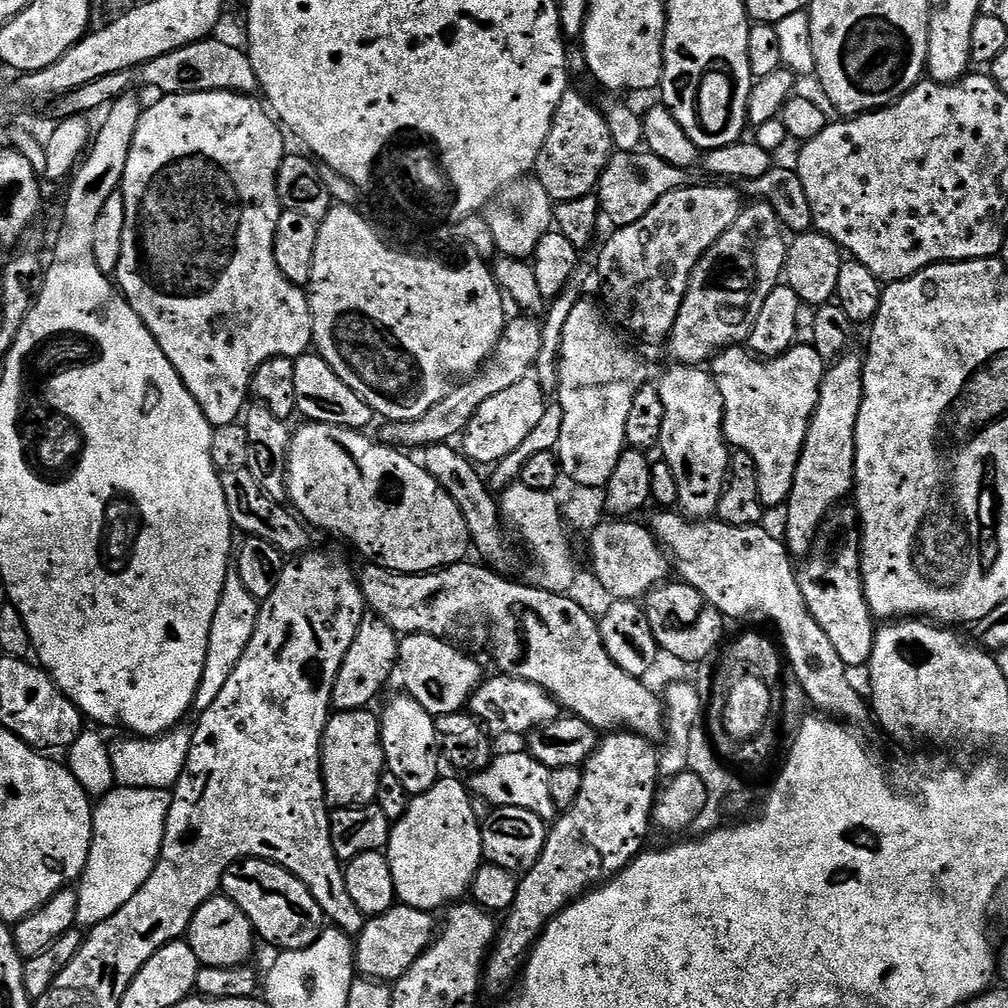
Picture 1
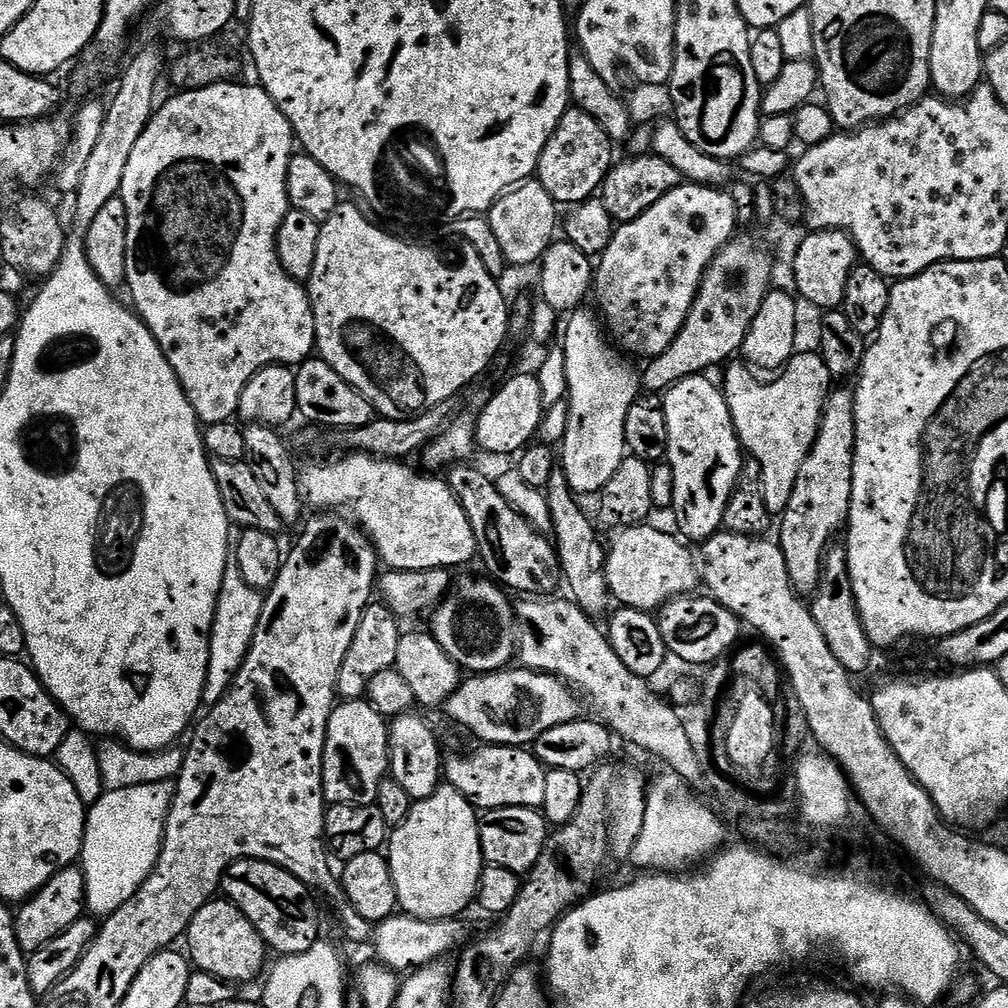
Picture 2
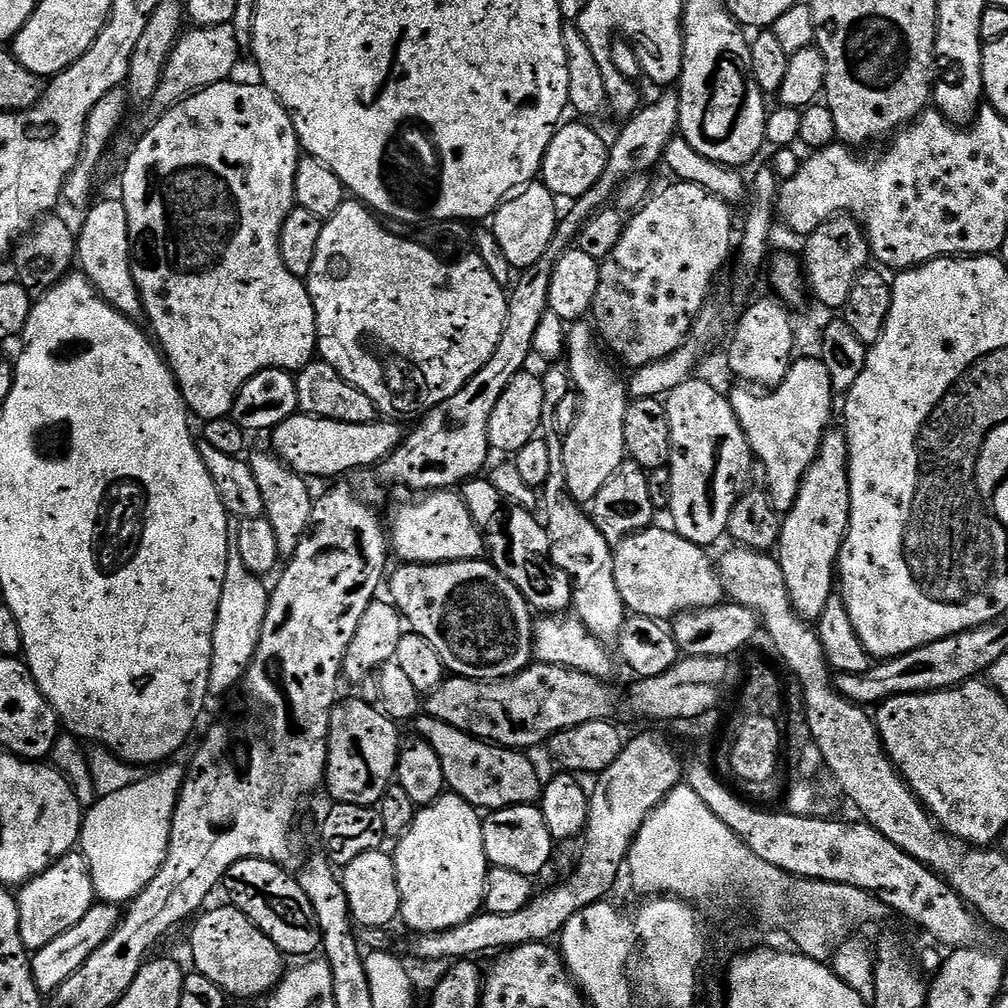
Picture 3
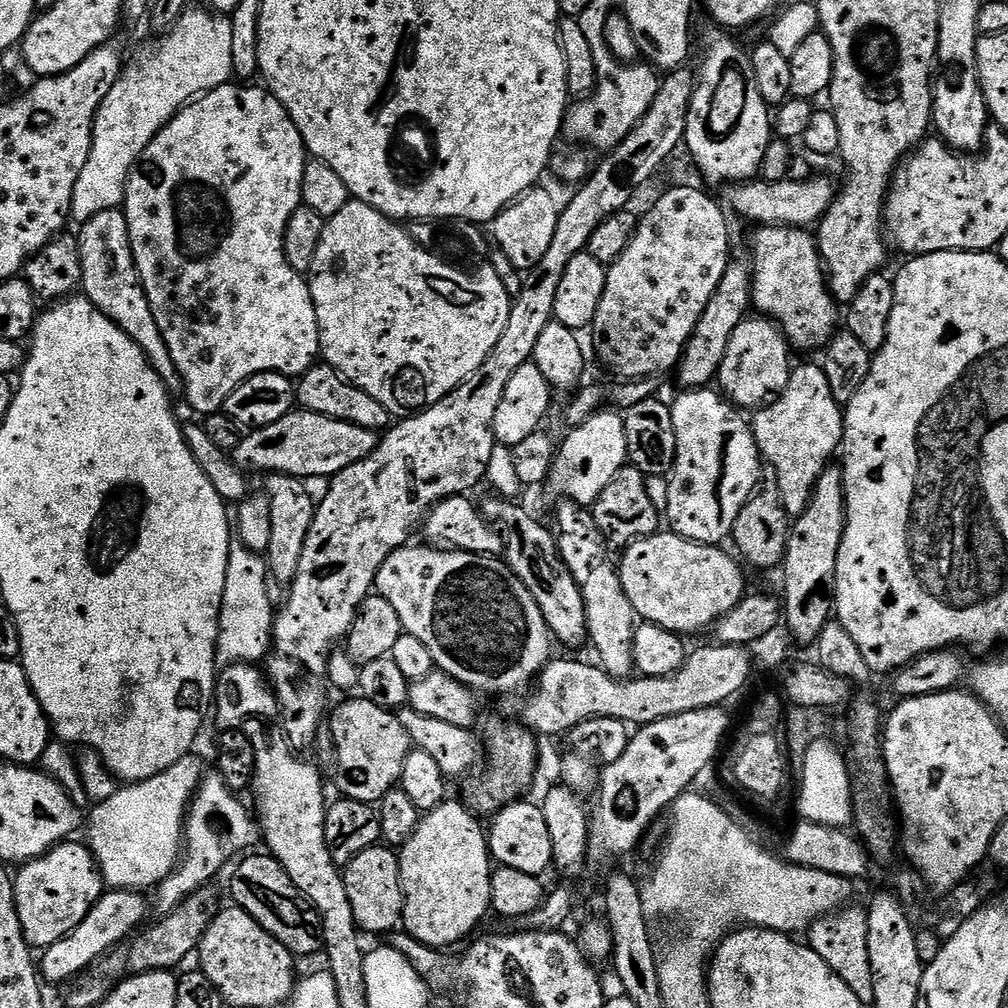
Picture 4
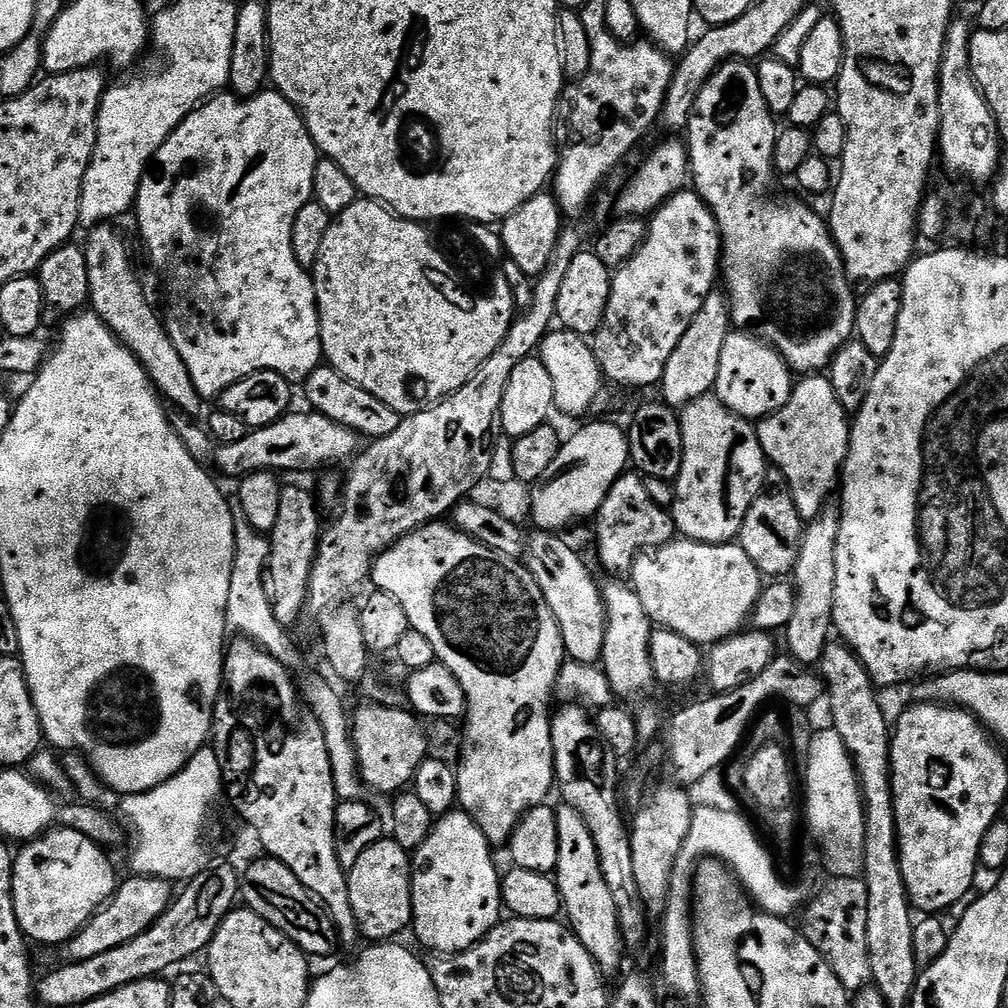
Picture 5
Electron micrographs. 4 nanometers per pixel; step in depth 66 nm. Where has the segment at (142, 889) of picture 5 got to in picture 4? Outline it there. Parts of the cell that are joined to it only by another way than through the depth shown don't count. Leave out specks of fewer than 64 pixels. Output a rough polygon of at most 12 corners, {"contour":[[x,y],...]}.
{"contour":[[140,890],[105,891],[69,936],[43,949],[39,975],[64,984],[145,923]]}

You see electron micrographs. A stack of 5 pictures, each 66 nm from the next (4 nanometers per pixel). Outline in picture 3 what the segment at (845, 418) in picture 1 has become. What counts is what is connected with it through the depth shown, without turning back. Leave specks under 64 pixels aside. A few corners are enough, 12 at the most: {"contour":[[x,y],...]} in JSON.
{"contour":[[825,432],[780,526],[792,611],[819,621],[848,538],[848,438]]}

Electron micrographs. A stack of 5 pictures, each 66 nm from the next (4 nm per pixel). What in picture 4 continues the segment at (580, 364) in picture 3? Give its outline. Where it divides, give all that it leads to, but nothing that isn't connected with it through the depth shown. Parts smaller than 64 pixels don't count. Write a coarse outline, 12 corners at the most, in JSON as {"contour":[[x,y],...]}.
{"contour":[[623,415],[565,435],[546,488],[591,506],[625,467]]}

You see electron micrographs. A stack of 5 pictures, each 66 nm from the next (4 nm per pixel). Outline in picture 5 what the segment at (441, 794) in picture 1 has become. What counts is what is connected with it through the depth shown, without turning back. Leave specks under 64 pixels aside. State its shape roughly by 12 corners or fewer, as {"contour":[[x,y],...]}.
{"contour":[[463,810],[412,862],[411,931],[433,953],[502,920],[493,845]]}

